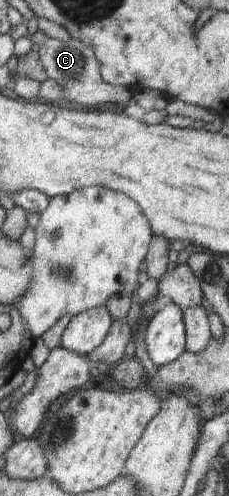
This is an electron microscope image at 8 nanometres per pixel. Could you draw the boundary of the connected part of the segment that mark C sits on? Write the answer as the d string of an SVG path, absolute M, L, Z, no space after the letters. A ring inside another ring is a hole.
M47 38L39 46L39 57L49 79L65 88L66 97L63 104L78 104L79 107L95 107L103 103L115 103L127 106L132 103L133 92L125 86L114 86L107 83L100 74L99 64L93 50L75 38L58 40Z

